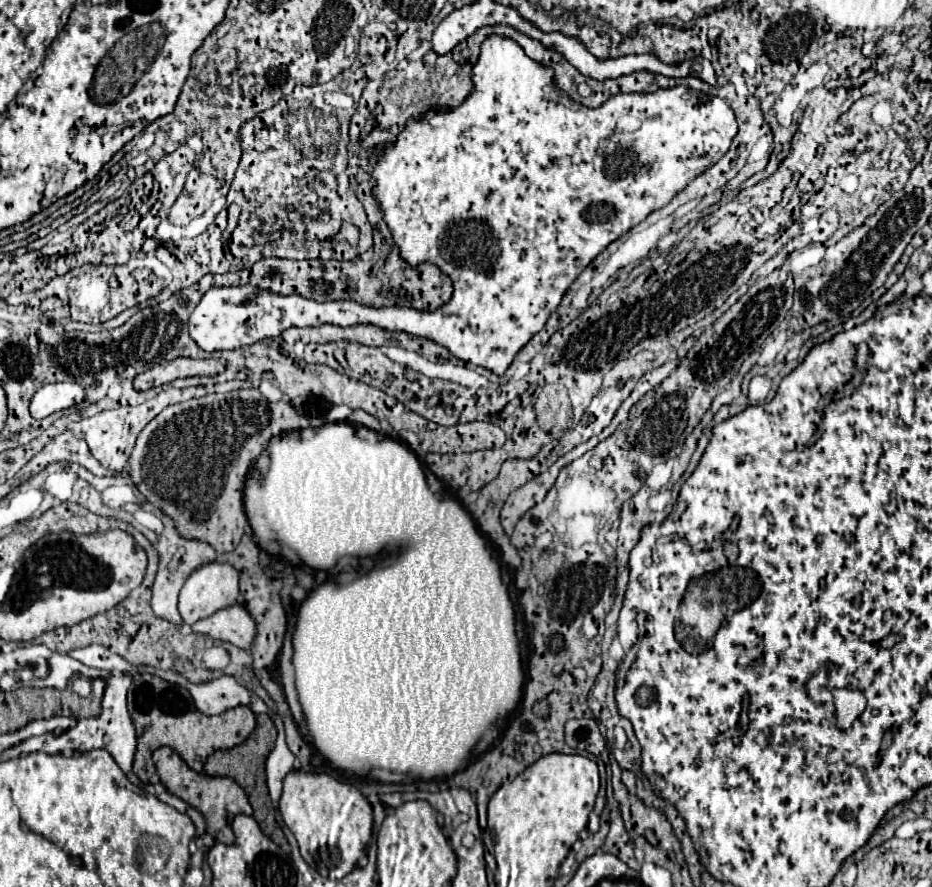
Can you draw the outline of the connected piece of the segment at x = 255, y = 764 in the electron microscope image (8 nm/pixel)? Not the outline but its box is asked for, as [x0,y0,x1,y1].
[203,714,283,842]

